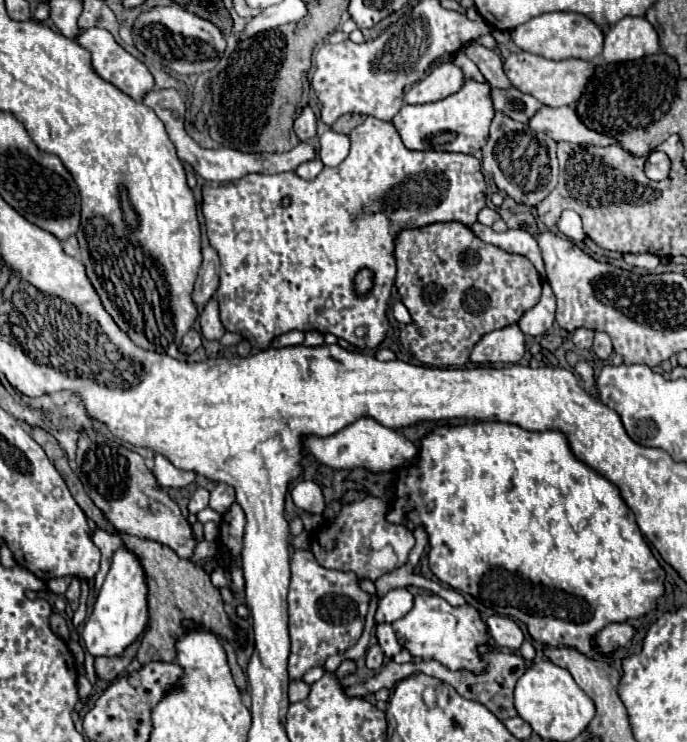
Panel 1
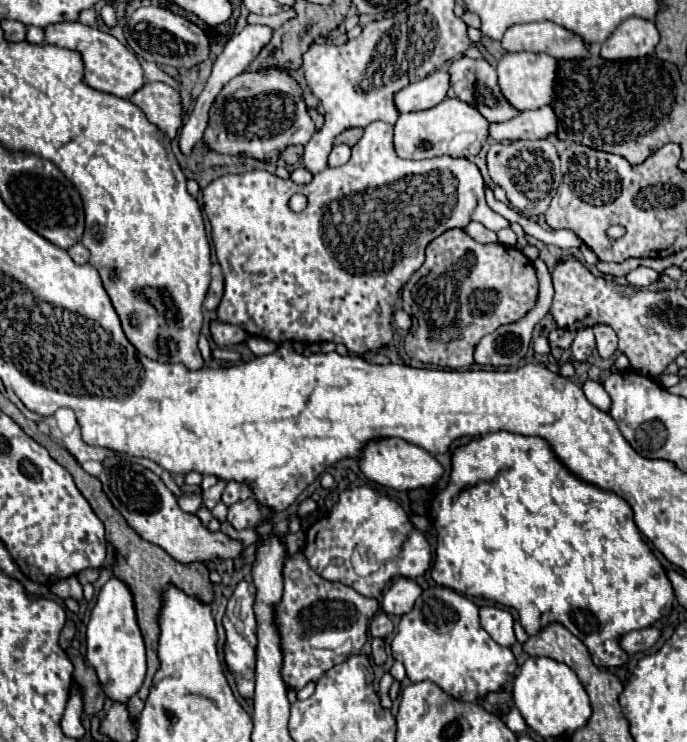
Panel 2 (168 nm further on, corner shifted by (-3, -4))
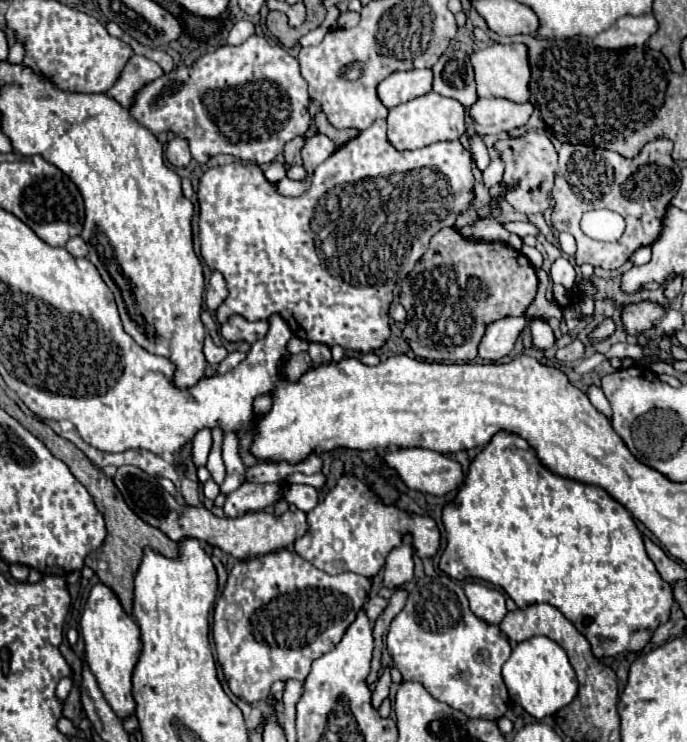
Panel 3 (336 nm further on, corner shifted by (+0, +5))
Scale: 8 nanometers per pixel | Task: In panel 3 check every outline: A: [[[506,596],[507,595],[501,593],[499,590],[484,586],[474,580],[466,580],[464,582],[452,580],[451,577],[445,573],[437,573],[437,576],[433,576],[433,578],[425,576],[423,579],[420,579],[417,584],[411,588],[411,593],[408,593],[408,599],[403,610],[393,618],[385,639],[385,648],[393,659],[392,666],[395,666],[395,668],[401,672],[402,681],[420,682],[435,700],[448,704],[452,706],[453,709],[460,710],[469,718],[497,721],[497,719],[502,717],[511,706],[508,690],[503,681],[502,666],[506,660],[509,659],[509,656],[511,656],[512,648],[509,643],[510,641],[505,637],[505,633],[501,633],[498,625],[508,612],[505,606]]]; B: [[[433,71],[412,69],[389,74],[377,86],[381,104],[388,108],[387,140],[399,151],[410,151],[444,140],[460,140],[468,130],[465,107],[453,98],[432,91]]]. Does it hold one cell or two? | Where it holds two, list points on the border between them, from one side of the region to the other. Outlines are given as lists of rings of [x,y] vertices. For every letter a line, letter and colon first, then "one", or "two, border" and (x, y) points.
A: two, border (463, 582), (461, 586), (466, 595), (469, 608), (482, 619), (497, 625)
B: two, border (431, 91), (408, 99), (388, 109)

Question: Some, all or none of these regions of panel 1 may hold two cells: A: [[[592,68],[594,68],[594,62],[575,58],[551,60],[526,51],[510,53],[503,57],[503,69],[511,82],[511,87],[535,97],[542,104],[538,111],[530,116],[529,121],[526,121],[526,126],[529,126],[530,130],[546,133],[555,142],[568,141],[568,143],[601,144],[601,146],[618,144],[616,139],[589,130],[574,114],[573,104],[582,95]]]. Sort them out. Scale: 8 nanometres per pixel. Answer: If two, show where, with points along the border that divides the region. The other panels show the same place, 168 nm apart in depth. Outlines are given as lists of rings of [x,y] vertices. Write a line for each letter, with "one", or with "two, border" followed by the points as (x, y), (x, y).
A: two, border (572, 105), (557, 106), (542, 106)

